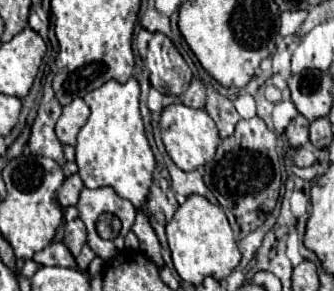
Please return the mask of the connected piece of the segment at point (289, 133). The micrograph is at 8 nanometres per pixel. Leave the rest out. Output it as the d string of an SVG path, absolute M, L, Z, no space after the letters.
M297 115L285 129L285 137L291 147L303 147L309 143L309 121L303 115Z

